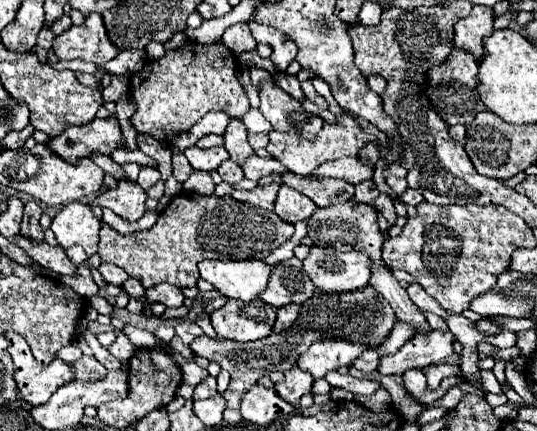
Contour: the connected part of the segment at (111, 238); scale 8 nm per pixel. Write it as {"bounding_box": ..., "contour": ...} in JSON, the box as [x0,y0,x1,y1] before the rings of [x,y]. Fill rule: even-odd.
{"bounding_box":[98,191,294,289],"contour":[[[182,191],[160,213],[154,227],[120,235],[108,223],[100,227],[98,255],[102,263],[122,267],[130,277],[138,277],[142,285],[154,287],[156,283],[170,283],[180,289],[194,287],[198,281],[198,261],[202,259],[264,259],[276,247],[294,235],[294,225],[282,221],[274,211],[238,203],[234,197],[200,195]]]}

